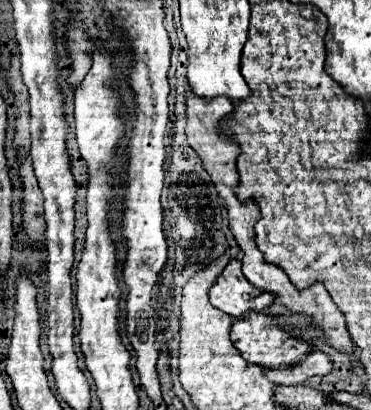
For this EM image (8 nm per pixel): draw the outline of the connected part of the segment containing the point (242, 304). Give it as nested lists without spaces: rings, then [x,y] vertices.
[[[233,258],[223,274],[209,290],[211,304],[233,318],[243,318],[245,312],[265,310],[275,302],[273,294],[257,290],[241,272],[241,260]]]

